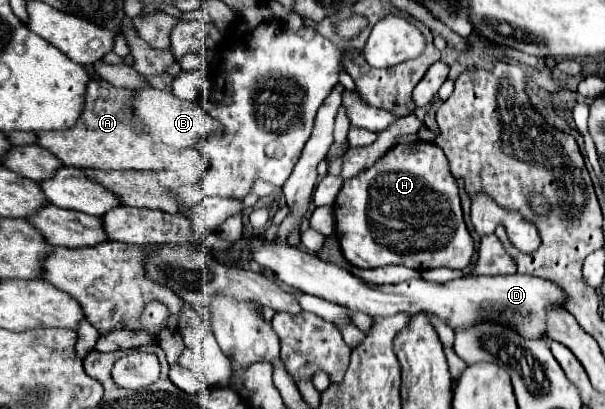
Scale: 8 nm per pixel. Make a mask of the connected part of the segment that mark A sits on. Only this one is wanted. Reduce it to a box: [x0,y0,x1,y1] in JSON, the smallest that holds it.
[38,79,162,171]

